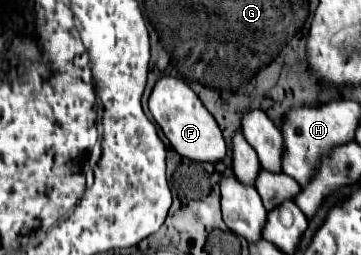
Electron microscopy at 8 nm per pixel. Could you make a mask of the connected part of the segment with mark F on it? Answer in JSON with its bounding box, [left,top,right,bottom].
[148,77,226,163]

